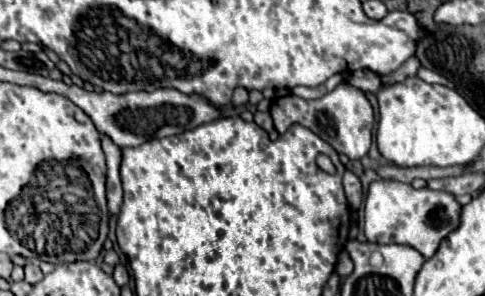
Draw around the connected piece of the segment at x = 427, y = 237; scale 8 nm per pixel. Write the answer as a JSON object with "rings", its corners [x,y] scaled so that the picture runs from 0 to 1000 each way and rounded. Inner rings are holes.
{"rings":[[[773,608],[761,622],[753,669],[753,797],[777,824],[839,824],[889,872],[909,811],[946,764],[946,689],[926,649],[885,635],[856,642],[819,608]]]}

